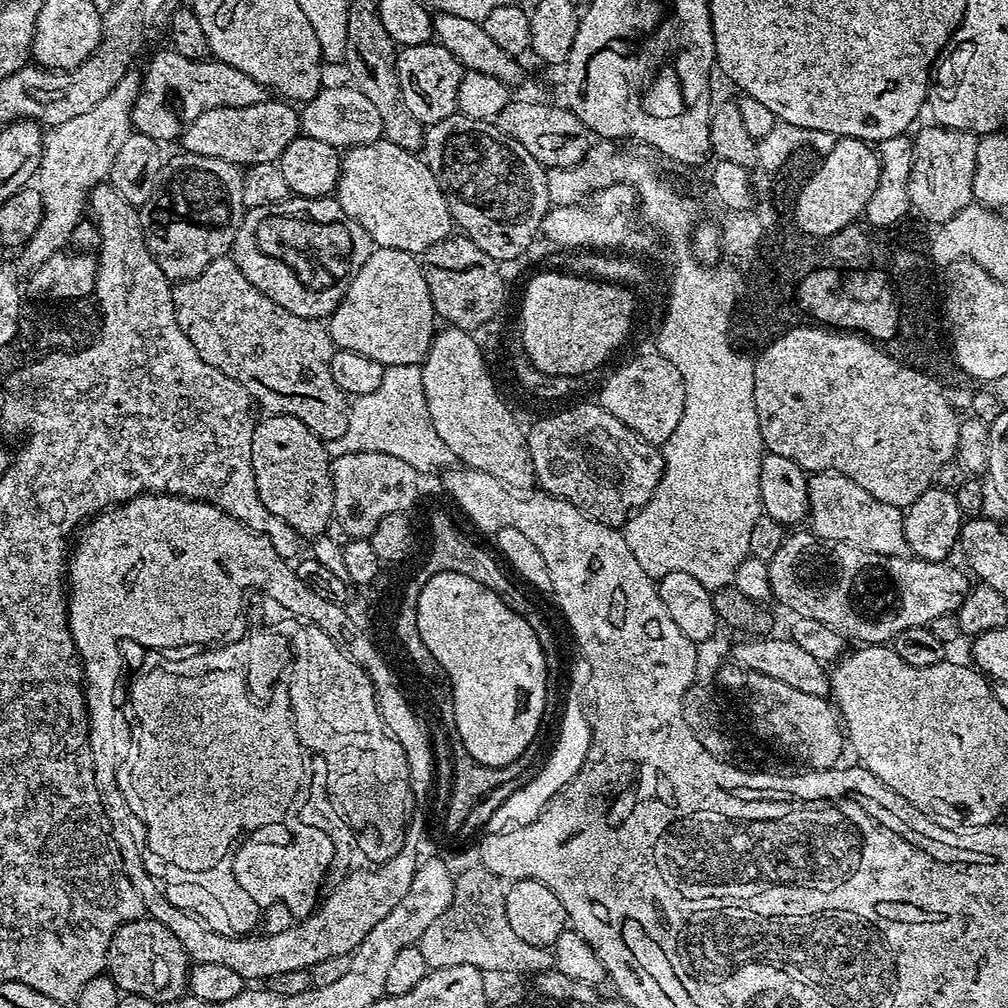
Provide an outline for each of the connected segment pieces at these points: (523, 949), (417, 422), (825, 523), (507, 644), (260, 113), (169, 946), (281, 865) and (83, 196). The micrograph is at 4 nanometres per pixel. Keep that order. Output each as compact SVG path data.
M468 866L455 877L456 889L450 906L422 934L418 945L429 969L453 965L481 964L488 968L523 968L533 974L538 968L544 971L553 967L549 949L530 946L522 942L506 918L505 881L483 866Z
M417 364L387 365L377 390L351 401L346 434L342 438L325 441L325 448L331 459L342 454L362 452L393 454L422 474L438 468L445 469L454 460L452 451L434 430L426 405L421 367Z
M817 472L809 479L807 519L810 524L812 520L810 531L818 540L846 542L850 546L858 546L883 556L903 556L908 552L908 543L904 537L904 512L886 502L878 502L878 498L874 498L874 494L866 494L858 482L850 482L850 478L837 472Z
M442 572L434 574L418 594L418 634L422 634L424 648L430 650L430 654L434 654L434 658L439 662L441 670L448 677L457 732L462 738L466 750L478 762L484 763L486 766L504 767L507 764L517 763L520 760L519 756L531 746L532 739L540 732L540 723L544 720L544 707L548 704L548 687L550 687L544 651L530 626L530 622L526 622L526 618L522 618L517 612L512 610L503 601L500 594L492 592L484 584L479 584L474 578L468 578L460 573Z
M269 98L263 104L215 108L198 114L184 129L182 148L184 152L222 158L237 166L274 164L279 161L282 150L298 135L301 135L299 111L283 99Z
M143 916L124 923L111 936L106 972L121 993L139 994L158 1006L166 1006L187 993L189 967L190 961L181 942L152 917Z
M290 814L258 824L258 827L252 830L252 836L248 832L238 834L234 843L240 844L240 848L244 848L244 852L232 852L232 932L244 932L244 928L252 928L252 920L256 920L256 912L260 912L260 904L268 904L268 900L272 900L272 896L280 896L280 900L284 900L284 904L288 904L288 908L292 908L292 912L296 912L296 916L304 916L304 912L308 912L308 908L312 908L312 900L316 900L316 884L326 884L329 879L328 872L333 871L332 848L328 848L328 839L333 834L326 824L312 824L312 820L298 822L294 828L294 818Z
M129 69L110 94L98 102L98 106L86 110L86 114L79 118L70 118L70 122L55 125L45 135L38 173L44 216L38 230L34 230L32 237L19 249L18 264L21 269L34 270L48 253L69 247L68 239L75 234L80 219L83 216L85 219L92 189L108 180L114 157L133 129L133 106L141 92L142 80L139 69Z

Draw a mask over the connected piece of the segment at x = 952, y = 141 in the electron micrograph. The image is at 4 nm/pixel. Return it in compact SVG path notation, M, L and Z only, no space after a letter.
M931 126L924 128L914 136L912 146L912 169L910 170L910 202L914 212L924 220L929 220L932 226L945 224L954 214L973 203L972 183L974 182L975 158L978 155L978 136L975 132L959 132L954 128Z

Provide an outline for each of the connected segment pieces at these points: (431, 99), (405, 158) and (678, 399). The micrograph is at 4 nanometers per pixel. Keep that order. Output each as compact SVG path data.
M435 42L400 48L396 53L396 69L398 86L402 86L402 99L405 100L410 114L414 114L420 124L427 126L442 122L442 118L457 115L456 103L462 69L454 54L450 54L450 50Z
M383 138L372 144L349 147L340 162L340 180L336 184L335 199L340 201L342 210L368 232L376 248L393 248L413 254L423 254L435 243L453 235L452 211L440 189L439 182L428 169L427 164L415 152L408 152L402 146L394 146Z
M655 350L649 352L649 356L636 356L629 364L622 365L601 386L598 403L601 408L614 414L614 418L618 418L618 422L622 422L622 426L634 430L634 434L638 434L646 443L662 446L666 442L666 438L670 438L670 434L674 434L678 421L682 419L682 410L686 406L686 386L682 382L681 375L678 374L678 366L674 366L674 362L670 362Z

